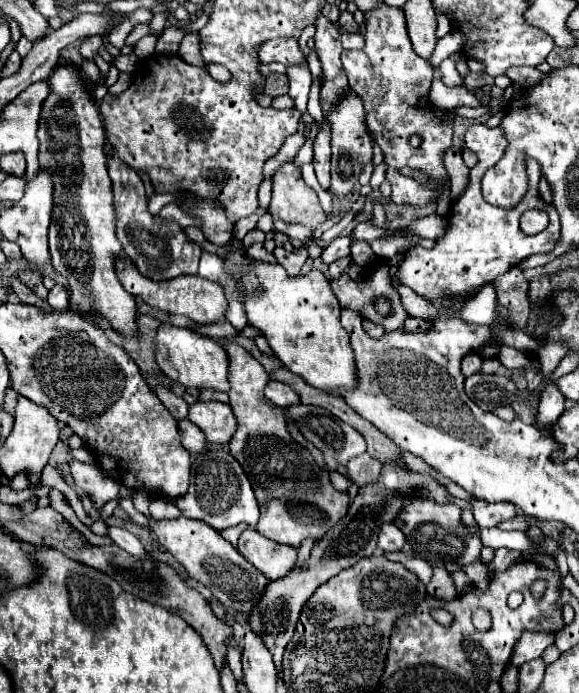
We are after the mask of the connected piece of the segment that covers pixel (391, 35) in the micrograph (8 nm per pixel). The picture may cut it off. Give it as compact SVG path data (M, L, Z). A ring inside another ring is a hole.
M380 3L376 9L364 13L364 21L366 47L360 51L344 51L342 65L350 87L364 101L366 123L384 153L384 163L388 165L386 179L392 185L392 201L424 207L428 201L436 199L436 191L404 175L404 169L412 167L426 173L436 183L448 183L442 155L452 145L452 119L448 119L446 123L438 123L432 117L434 109L428 103L432 67L428 61L422 61L422 57L418 57L412 49L406 33L404 11L400 7ZM412 133L418 133L422 137L422 145L418 149L408 143L408 137Z

